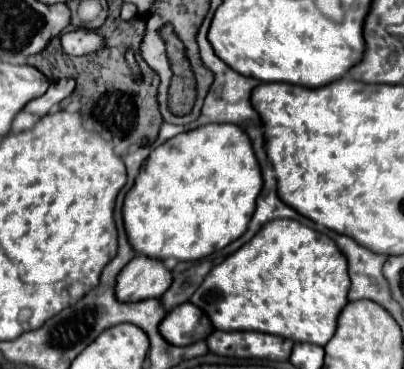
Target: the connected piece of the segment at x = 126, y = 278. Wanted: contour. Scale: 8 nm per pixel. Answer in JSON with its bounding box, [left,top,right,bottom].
[116,255,172,301]

